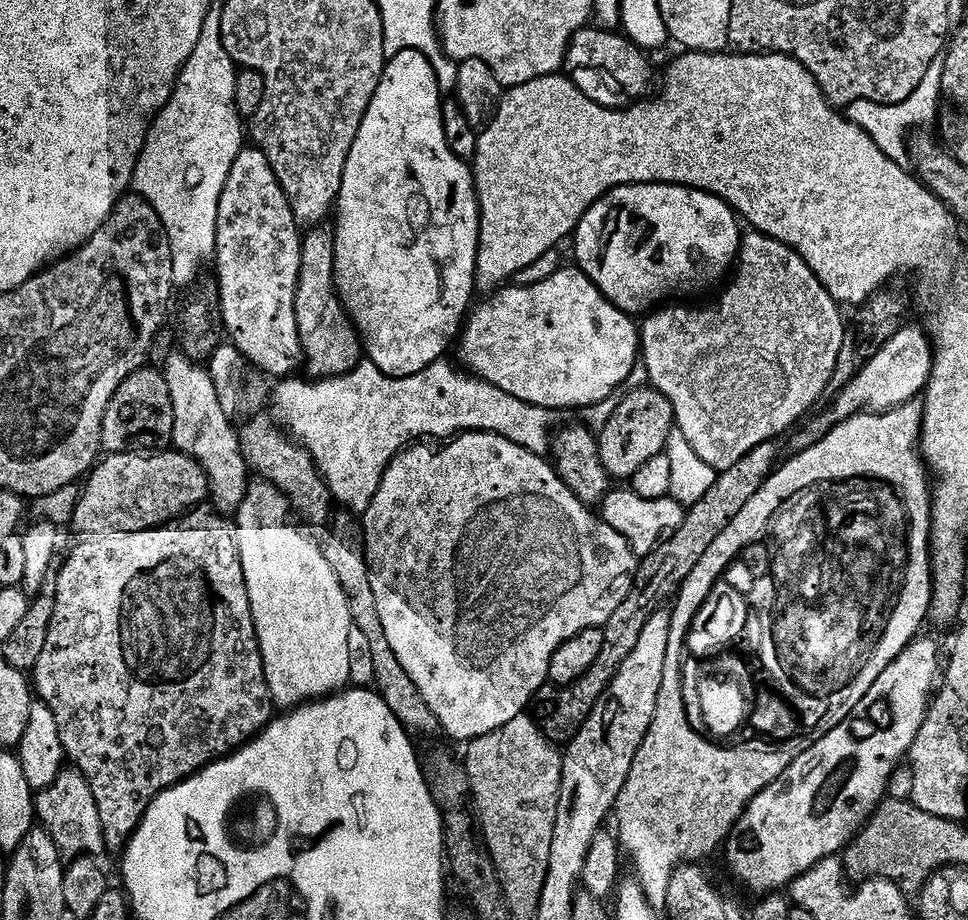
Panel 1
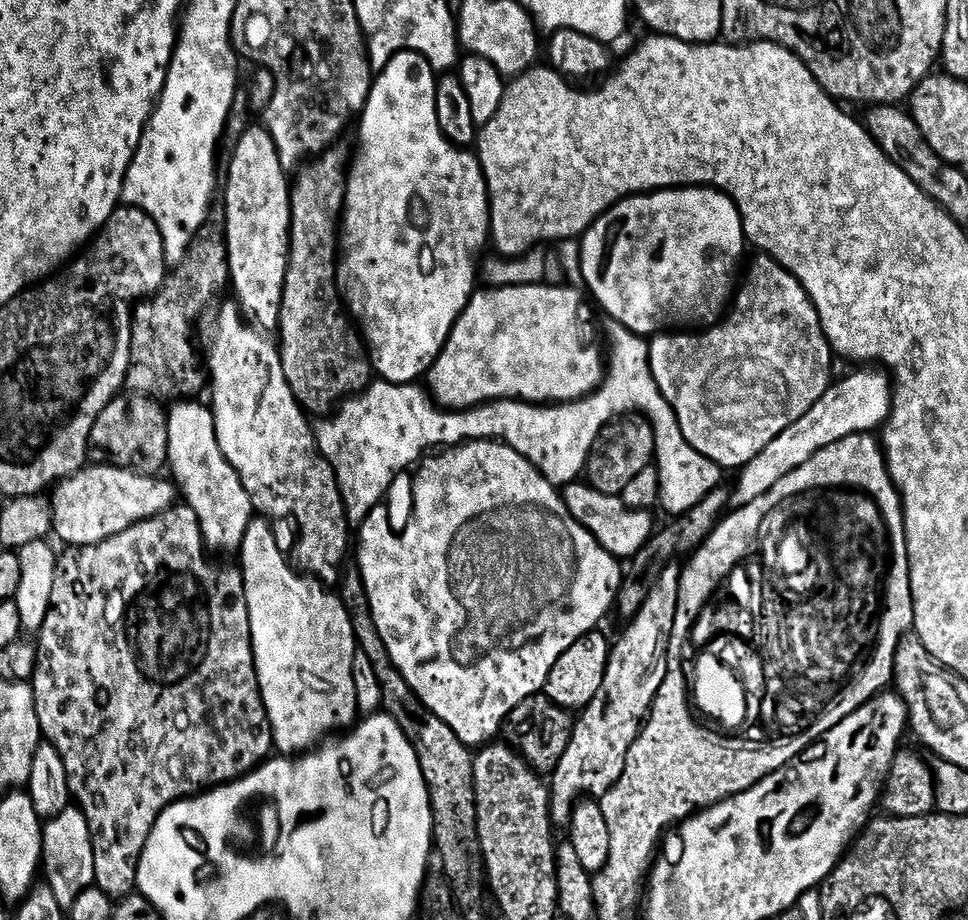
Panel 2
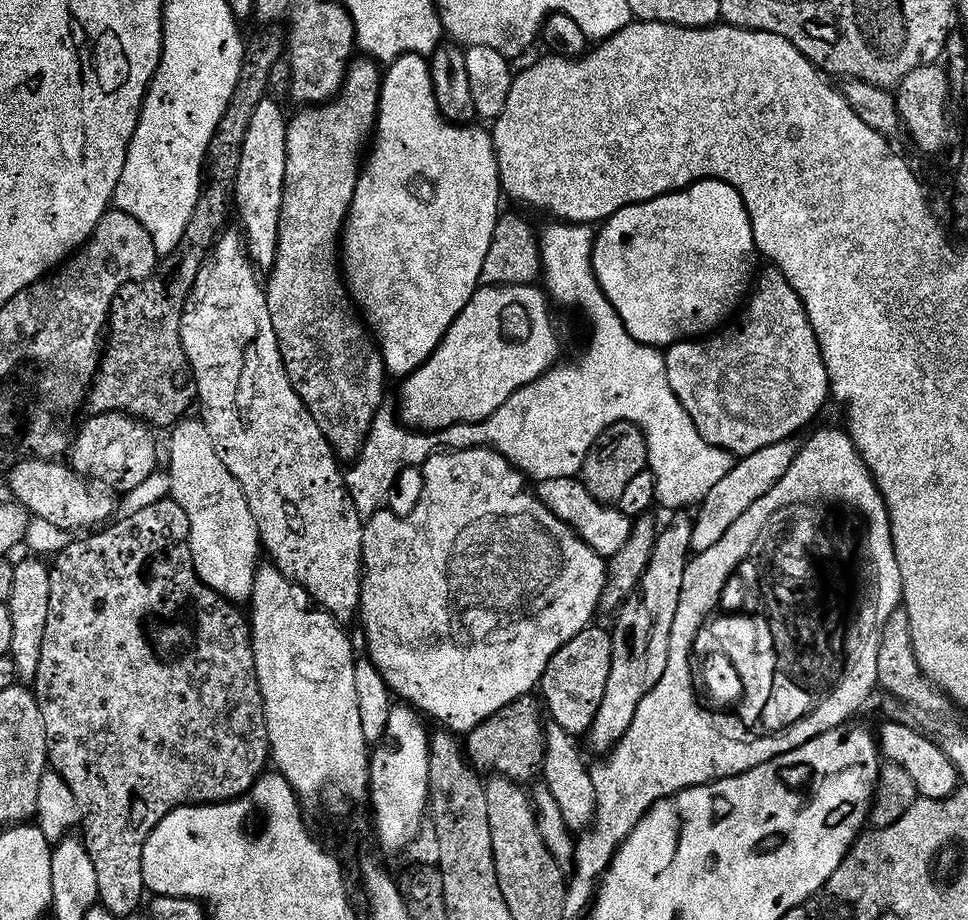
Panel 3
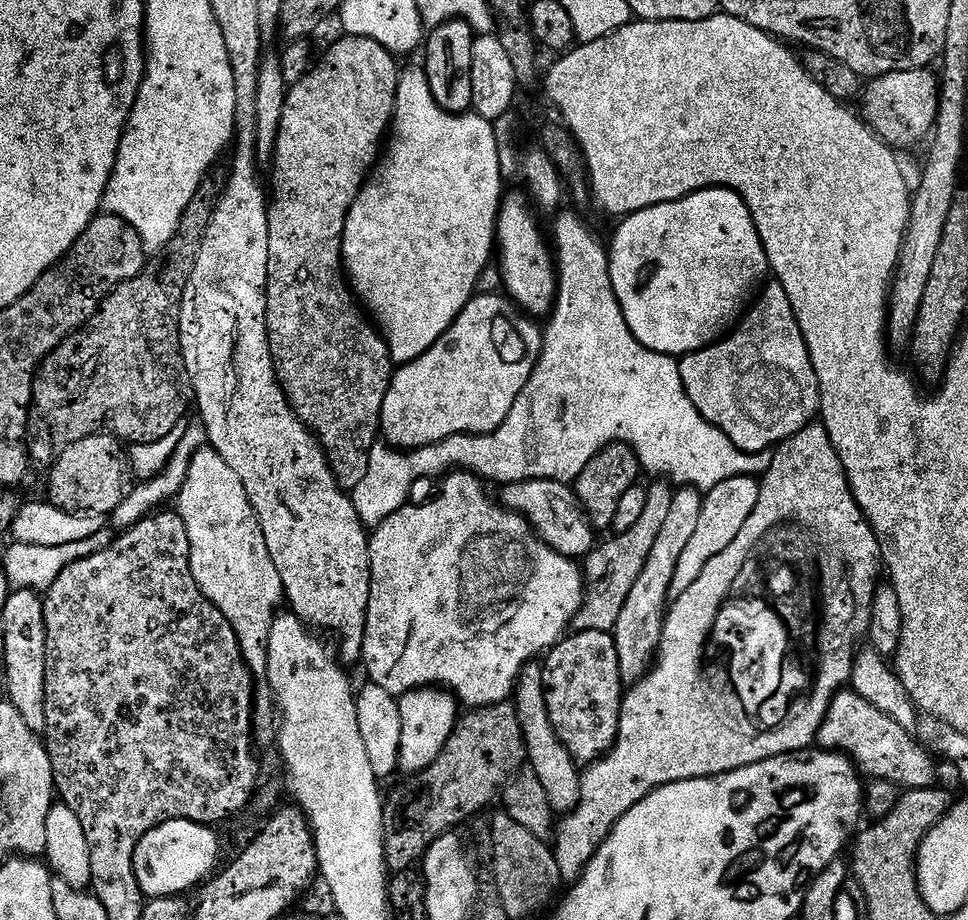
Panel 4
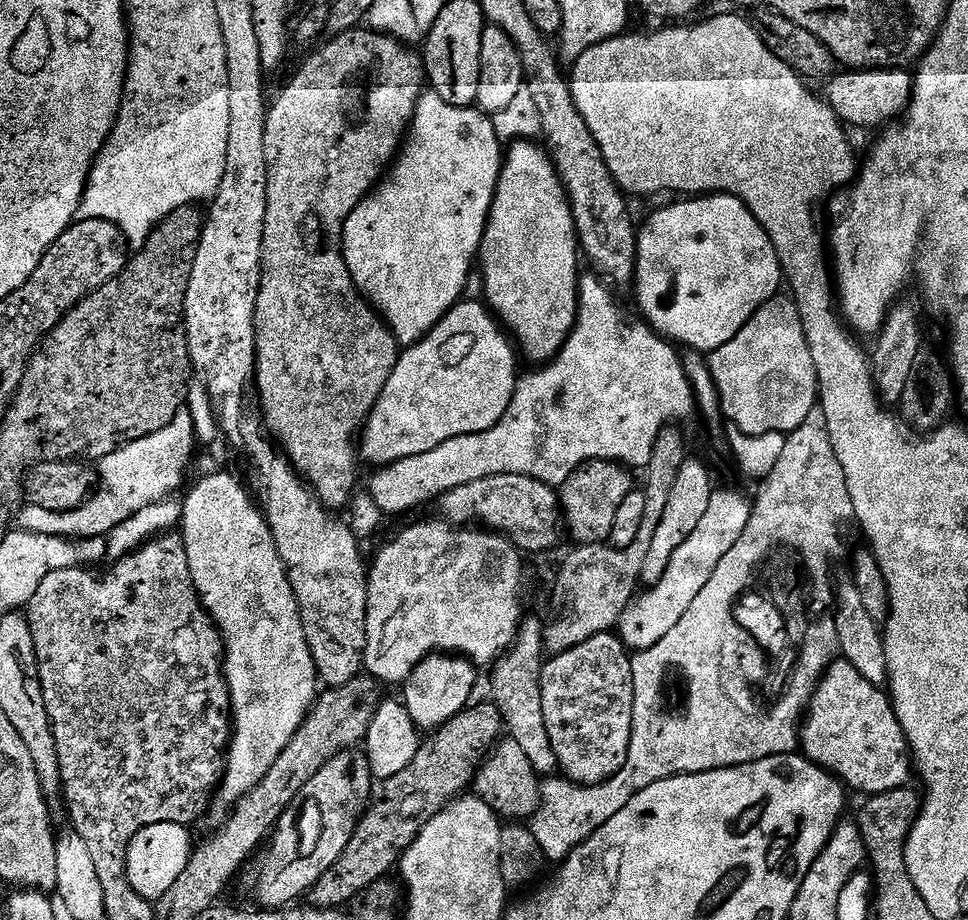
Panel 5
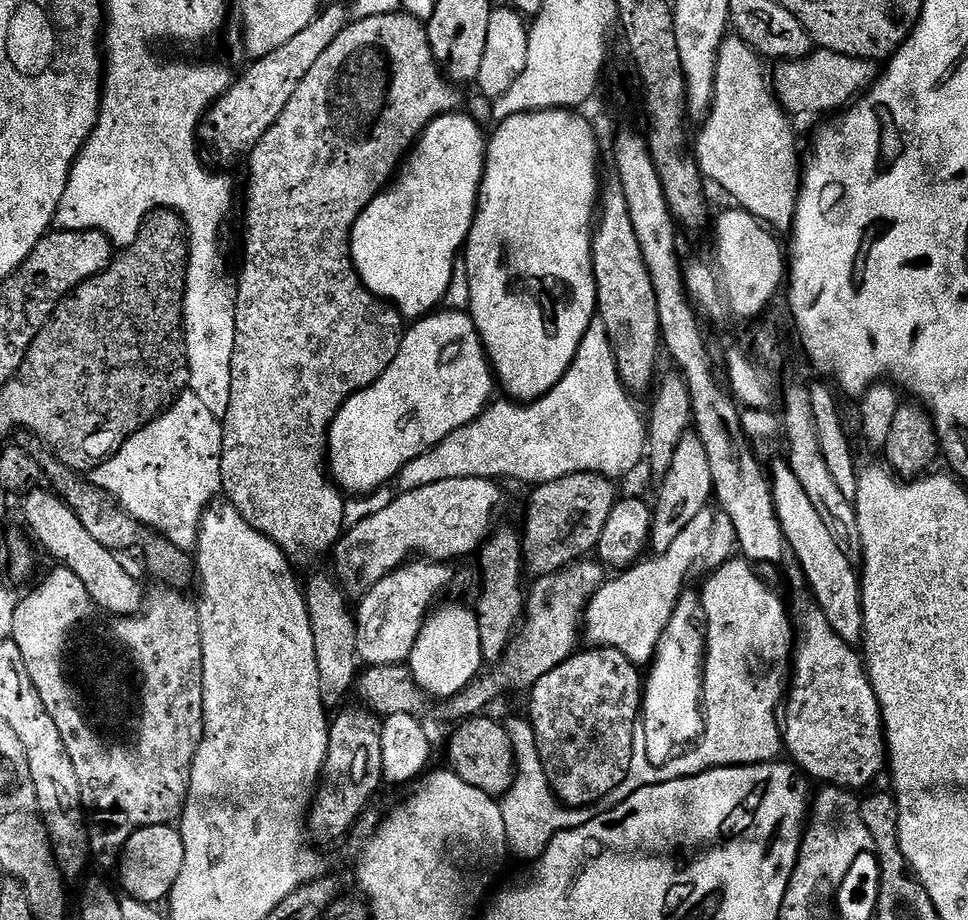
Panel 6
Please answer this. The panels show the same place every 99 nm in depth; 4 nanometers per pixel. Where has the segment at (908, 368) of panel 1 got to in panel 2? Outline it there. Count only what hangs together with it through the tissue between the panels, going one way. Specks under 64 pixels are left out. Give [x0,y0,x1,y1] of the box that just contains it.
[730,371,893,509]

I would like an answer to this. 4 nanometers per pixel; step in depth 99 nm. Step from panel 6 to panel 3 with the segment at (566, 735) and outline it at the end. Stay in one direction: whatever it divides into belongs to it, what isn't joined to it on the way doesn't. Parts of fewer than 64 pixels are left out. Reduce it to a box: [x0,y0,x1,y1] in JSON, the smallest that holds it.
[538,627,612,738]

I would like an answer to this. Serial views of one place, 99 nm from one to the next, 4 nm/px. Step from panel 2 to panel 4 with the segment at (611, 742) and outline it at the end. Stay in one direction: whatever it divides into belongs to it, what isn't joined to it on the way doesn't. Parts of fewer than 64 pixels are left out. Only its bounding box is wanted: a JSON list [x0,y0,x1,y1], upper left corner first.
[614,486,704,686]

